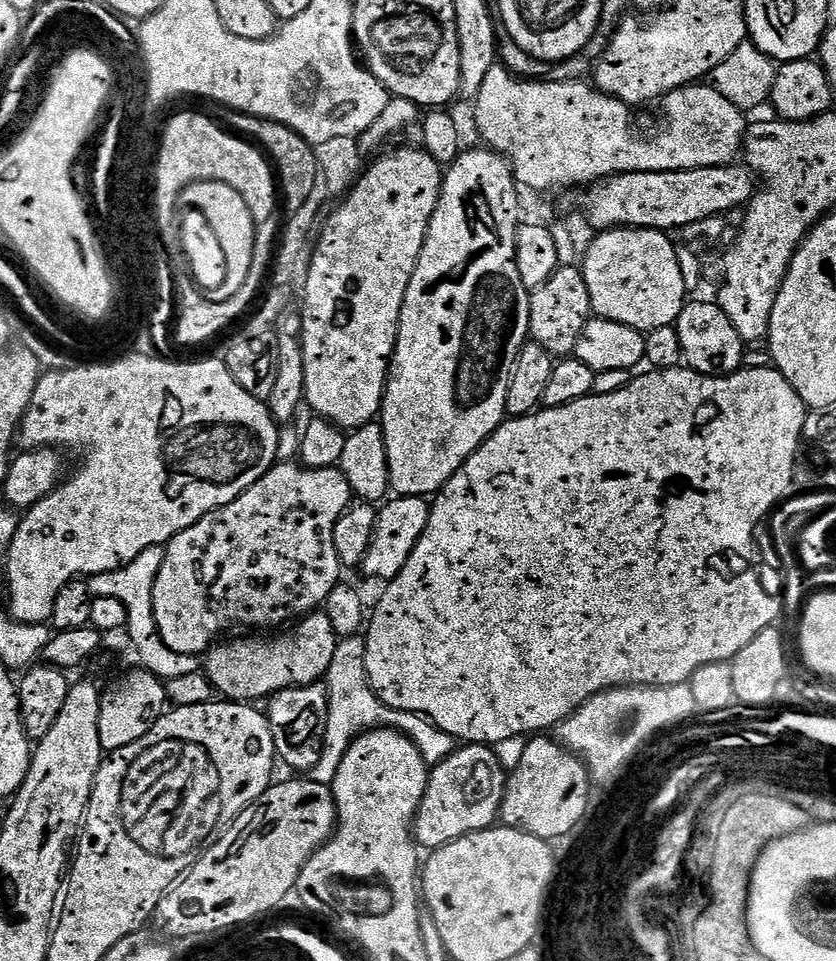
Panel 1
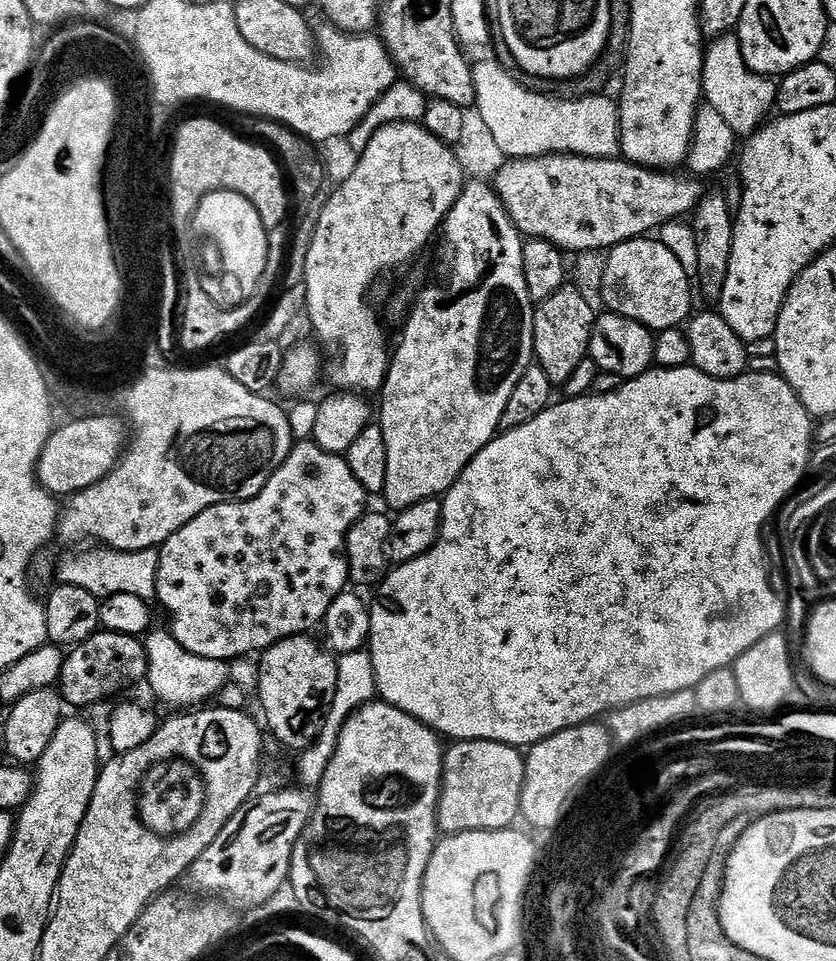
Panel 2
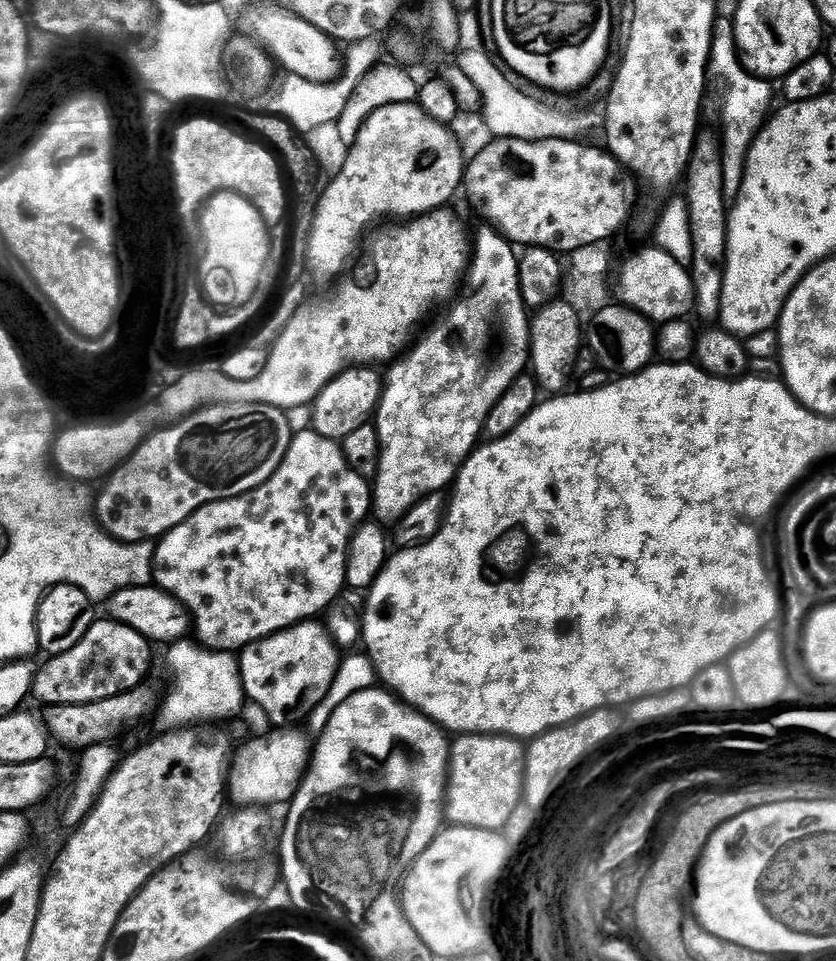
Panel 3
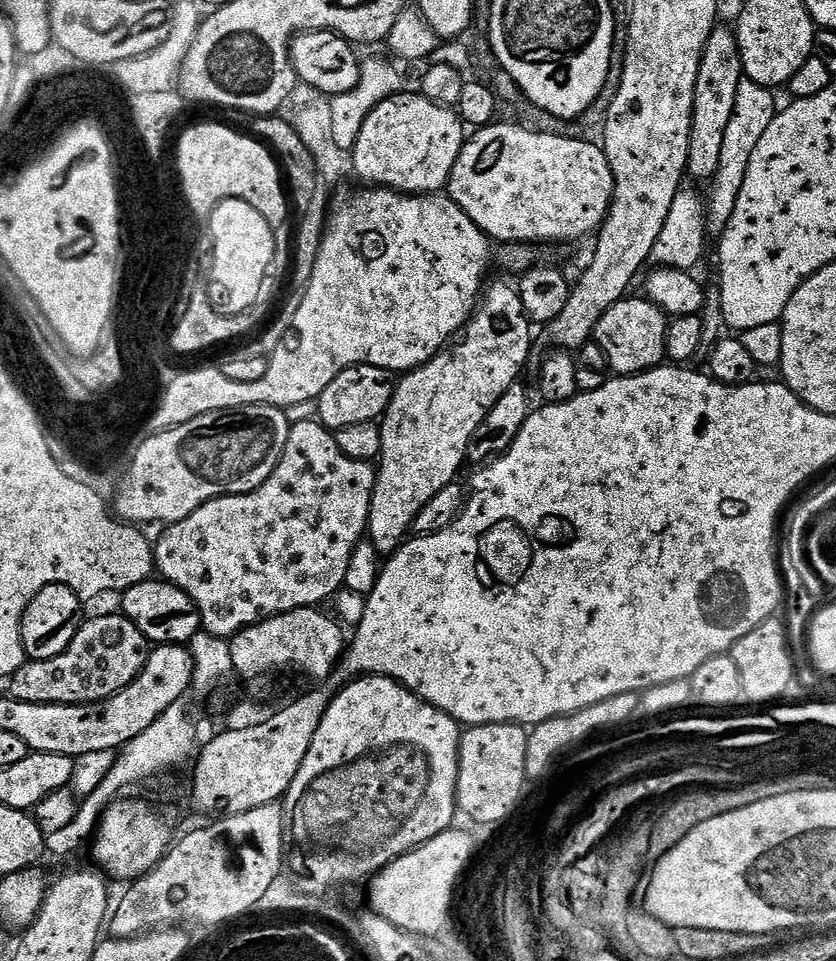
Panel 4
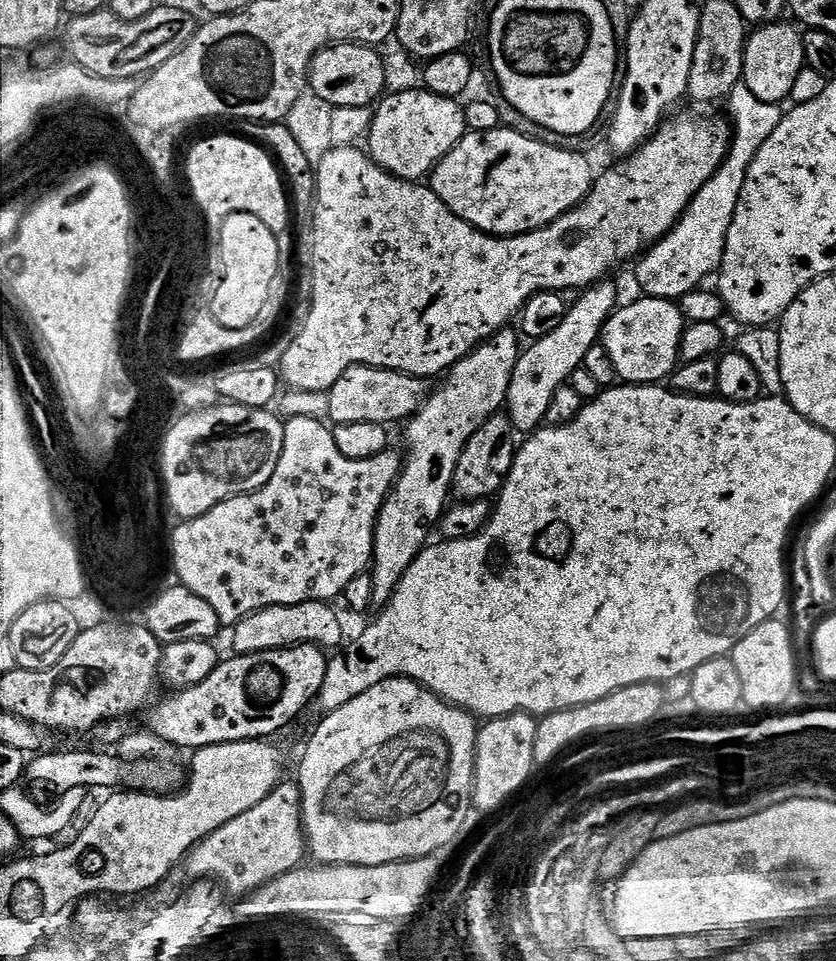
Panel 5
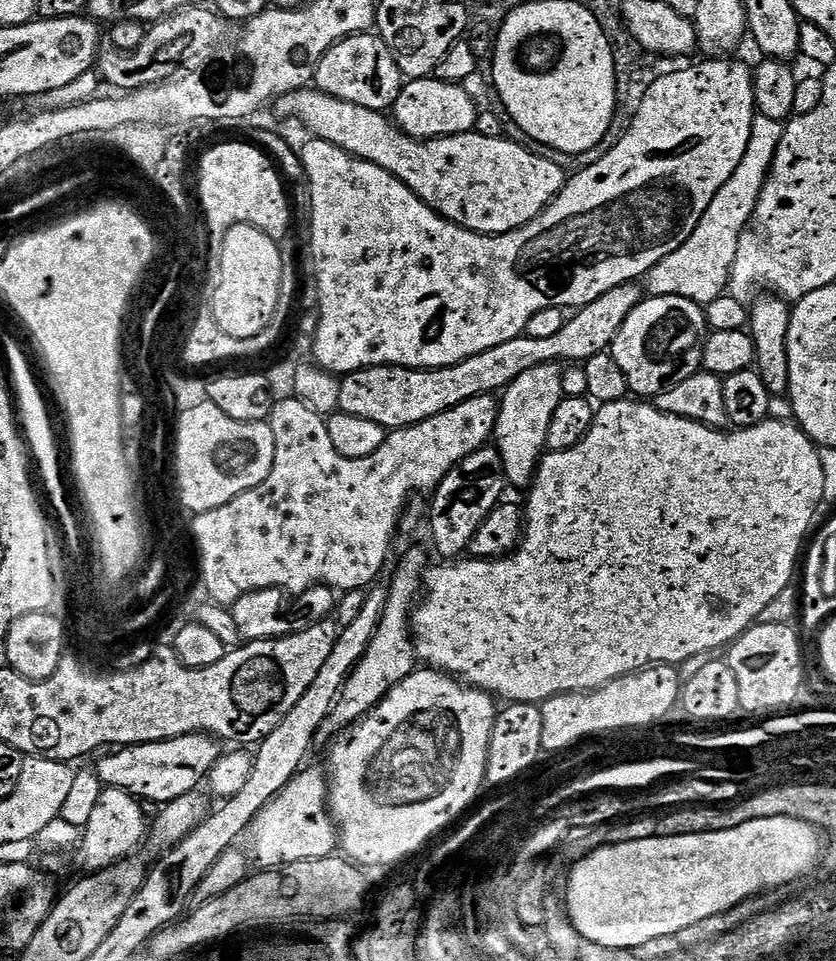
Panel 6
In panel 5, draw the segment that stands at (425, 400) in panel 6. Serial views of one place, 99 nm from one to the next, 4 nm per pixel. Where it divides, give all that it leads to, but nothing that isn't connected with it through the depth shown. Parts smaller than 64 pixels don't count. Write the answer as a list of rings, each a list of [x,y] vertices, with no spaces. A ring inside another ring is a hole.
[[[356,364],[348,368],[327,391],[330,410],[328,420],[333,425],[350,422],[370,422],[393,426],[401,420],[407,422],[420,409],[430,395],[429,381],[405,372],[395,372],[389,368],[371,368],[368,364]]]

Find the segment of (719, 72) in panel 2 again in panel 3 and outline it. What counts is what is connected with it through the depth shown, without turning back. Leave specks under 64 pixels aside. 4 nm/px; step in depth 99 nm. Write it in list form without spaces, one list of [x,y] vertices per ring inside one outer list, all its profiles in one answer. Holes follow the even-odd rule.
[[[712,44],[712,60],[715,65],[717,63],[724,68],[724,80],[728,83],[728,93],[724,96],[724,134],[722,132],[719,143],[724,198],[725,201],[732,202],[735,201],[742,186],[750,146],[755,142],[760,129],[764,127],[773,111],[772,88],[765,77],[754,76],[743,63],[734,62],[734,59],[728,55],[728,44]]]

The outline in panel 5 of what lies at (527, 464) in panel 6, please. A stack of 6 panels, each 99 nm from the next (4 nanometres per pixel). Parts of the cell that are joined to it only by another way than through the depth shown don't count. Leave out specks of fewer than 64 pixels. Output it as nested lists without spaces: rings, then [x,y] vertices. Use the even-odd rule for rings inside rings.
[[[605,278],[599,284],[591,285],[579,293],[580,296],[575,301],[571,301],[568,312],[562,318],[562,326],[557,326],[555,330],[550,330],[540,340],[533,340],[521,351],[518,362],[512,371],[510,386],[508,387],[508,398],[506,401],[506,413],[517,433],[531,434],[545,423],[544,415],[546,410],[550,410],[550,402],[554,402],[554,394],[569,383],[568,380],[576,371],[580,372],[586,354],[592,347],[598,344],[604,331],[604,324],[611,318],[612,313],[618,307],[616,301],[616,288],[611,284],[611,279]]]

